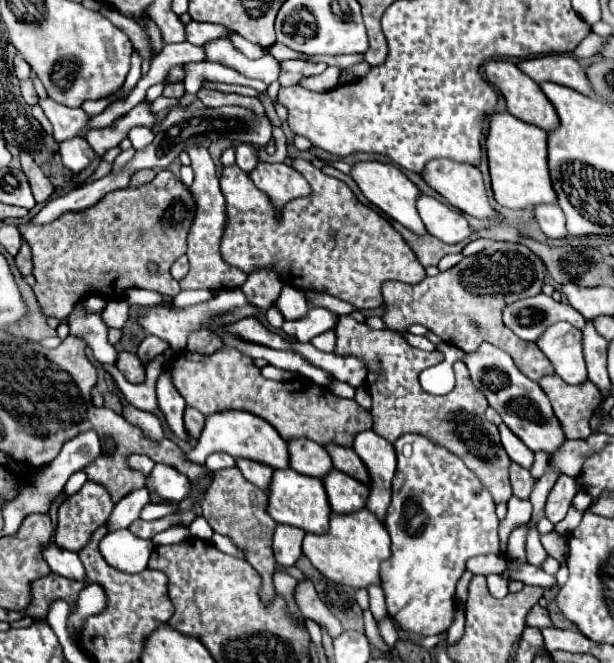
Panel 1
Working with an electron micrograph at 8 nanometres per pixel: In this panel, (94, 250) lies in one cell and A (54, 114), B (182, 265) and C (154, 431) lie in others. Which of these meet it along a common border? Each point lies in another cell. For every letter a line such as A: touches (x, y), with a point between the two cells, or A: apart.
A: apart
B: touches (171, 267)
C: apart

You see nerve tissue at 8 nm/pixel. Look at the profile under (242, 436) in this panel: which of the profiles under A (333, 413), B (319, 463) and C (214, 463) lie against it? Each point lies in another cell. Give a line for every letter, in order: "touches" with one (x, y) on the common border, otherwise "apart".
A: touches (253, 414)
B: touches (288, 454)
C: touches (219, 451)

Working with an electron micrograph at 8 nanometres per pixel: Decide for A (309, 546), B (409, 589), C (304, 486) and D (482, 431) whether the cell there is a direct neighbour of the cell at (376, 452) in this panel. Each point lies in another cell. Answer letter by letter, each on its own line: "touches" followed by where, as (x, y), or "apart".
A: touches (373, 514)
B: touches (392, 481)
C: apart
D: touches (382, 436)

